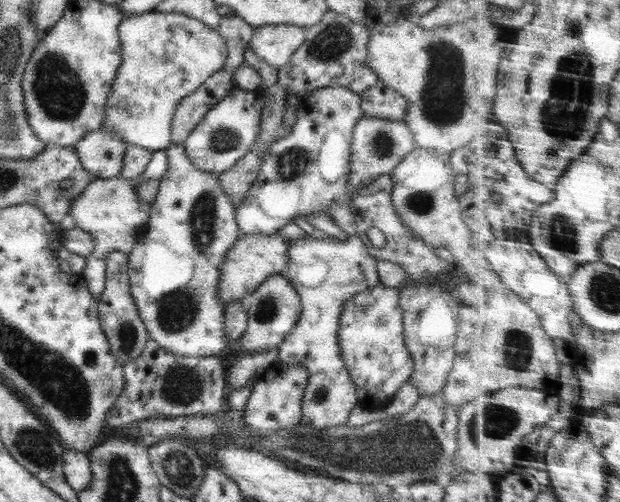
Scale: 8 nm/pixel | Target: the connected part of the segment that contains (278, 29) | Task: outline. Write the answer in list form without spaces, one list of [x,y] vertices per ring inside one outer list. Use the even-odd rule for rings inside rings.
[[[293,24],[254,27],[249,49],[259,60],[280,69],[303,44],[305,29]]]

